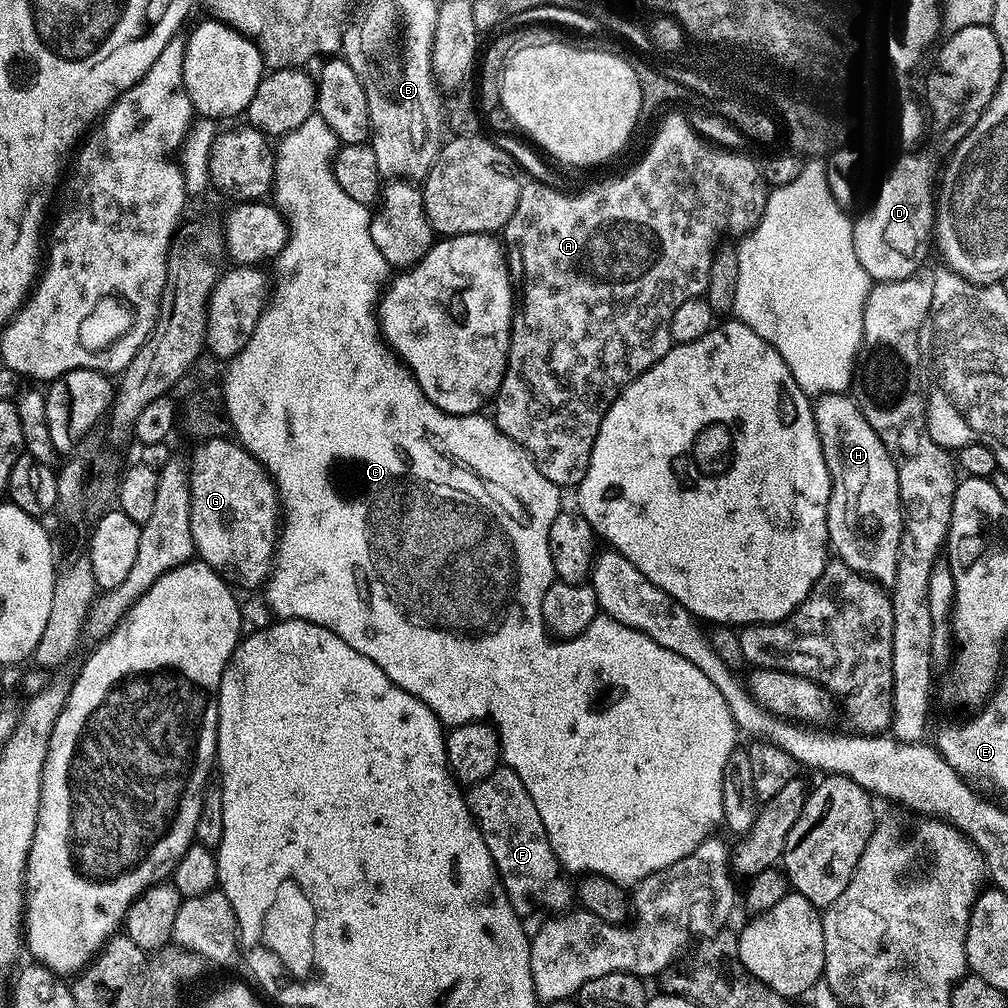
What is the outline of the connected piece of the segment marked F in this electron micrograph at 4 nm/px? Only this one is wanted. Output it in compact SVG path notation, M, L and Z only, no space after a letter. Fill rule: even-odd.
M507 766L495 768L482 782L467 789L468 809L494 858L494 866L500 875L502 886L510 898L510 906L521 918L528 918L535 912L560 914L574 904L574 884L563 880L560 859L546 838L546 826L538 815L538 806L530 798L530 790L522 786L522 778Z

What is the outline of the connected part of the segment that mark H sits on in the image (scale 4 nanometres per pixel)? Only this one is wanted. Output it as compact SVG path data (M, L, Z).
M830 392L815 401L816 429L826 458L826 466L832 479L832 493L828 503L828 543L831 551L846 566L861 572L880 586L890 586L896 578L896 567L900 557L900 540L904 534L904 510L900 506L898 470L892 461L888 447L866 422L862 410L851 395Z

